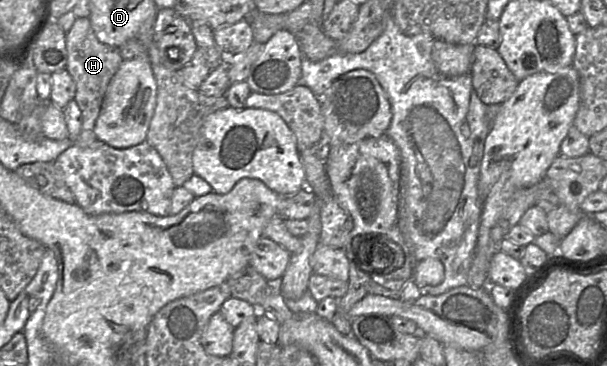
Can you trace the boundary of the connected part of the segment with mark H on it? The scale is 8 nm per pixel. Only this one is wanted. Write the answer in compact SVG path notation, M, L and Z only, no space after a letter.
M88 17L77 18L66 34L67 64L66 71L76 85L74 100L82 115L82 126L77 140L74 142L82 147L91 145L97 140L95 124L100 113L108 84L123 62L118 47L100 42L91 26Z

